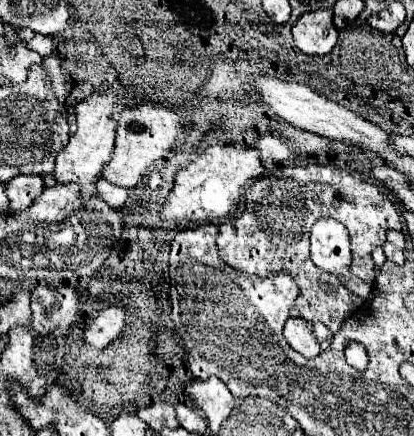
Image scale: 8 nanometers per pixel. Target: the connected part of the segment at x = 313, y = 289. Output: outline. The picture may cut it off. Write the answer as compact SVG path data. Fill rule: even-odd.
M217 237L218 254L229 267L241 273L255 273L267 277L271 273L291 273L299 285L299 297L293 303L291 317L305 319L311 323L323 323L332 333L340 329L347 315L353 313L353 295L341 285L341 281L317 269L309 259L309 237ZM339 301L339 303L337 303ZM341 305L341 320L333 319L331 311L337 311Z

